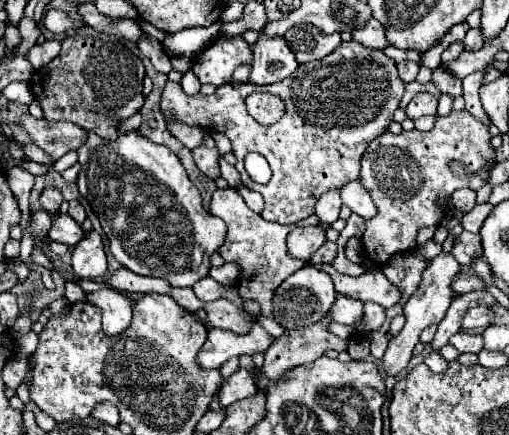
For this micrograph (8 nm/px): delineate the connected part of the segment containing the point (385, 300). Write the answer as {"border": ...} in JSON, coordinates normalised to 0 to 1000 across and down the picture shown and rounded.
{"border":[[[650,605],[631,614],[639,628],[650,632],[658,664],[674,678],[697,683],[705,692],[737,692],[745,697],[752,710],[772,706],[788,674],[776,655],[764,651],[764,641],[749,628],[749,618],[725,618],[717,632],[709,637],[686,637],[686,632],[670,632],[654,618]]]}

